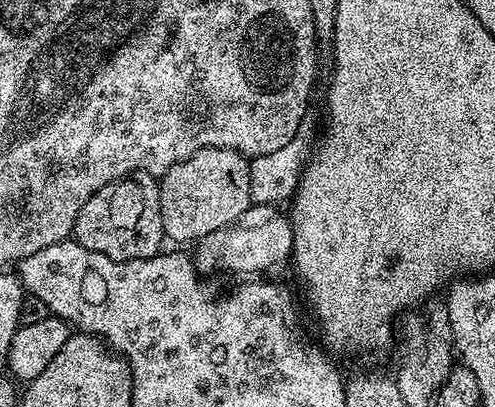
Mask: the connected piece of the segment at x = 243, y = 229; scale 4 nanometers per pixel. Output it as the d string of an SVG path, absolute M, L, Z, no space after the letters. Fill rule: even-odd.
M269 203L252 205L232 225L224 229L216 229L216 233L208 233L208 237L199 239L192 247L192 258L195 267L203 276L206 275L242 275L238 277L266 277L269 271L278 271L291 262L294 254L294 234L290 224L290 216L285 210Z

